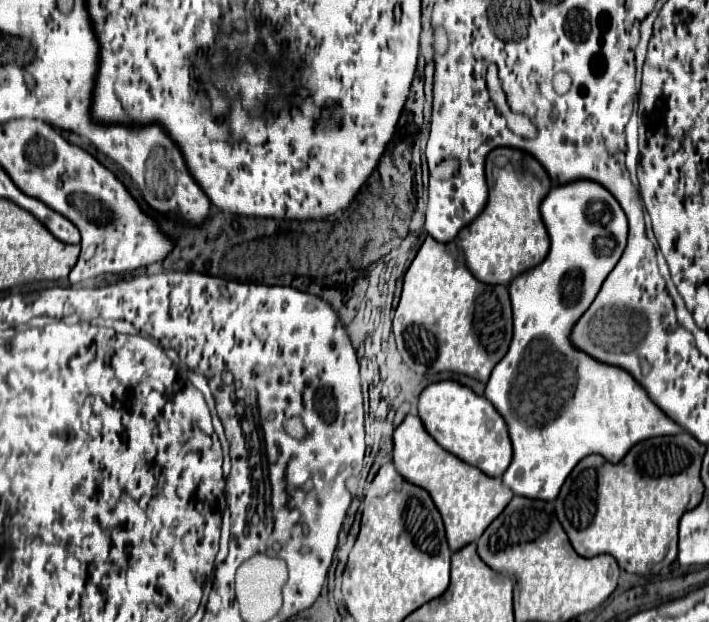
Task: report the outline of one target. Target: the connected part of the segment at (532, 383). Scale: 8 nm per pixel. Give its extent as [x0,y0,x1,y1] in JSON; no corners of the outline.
[484,179,682,501]

